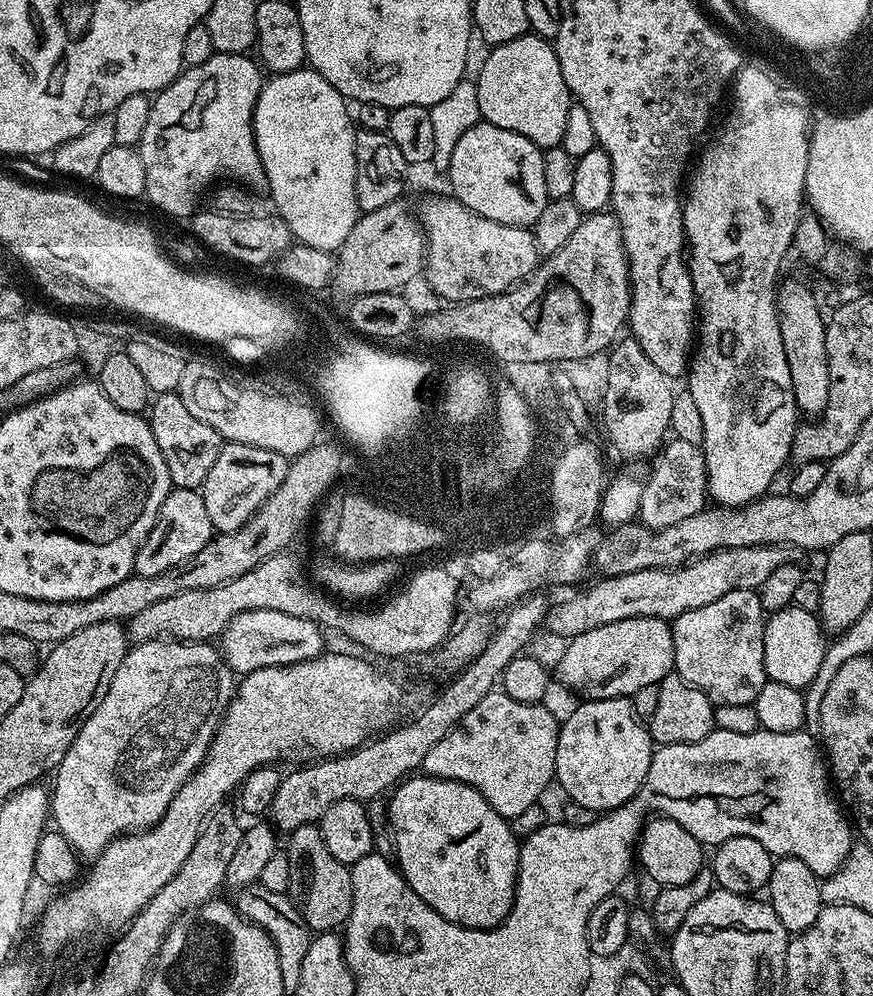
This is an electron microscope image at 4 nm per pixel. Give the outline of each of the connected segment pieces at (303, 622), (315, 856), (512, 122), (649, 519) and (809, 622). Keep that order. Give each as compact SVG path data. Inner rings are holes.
M250 610L235 616L224 629L222 655L236 674L247 674L270 666L297 664L312 660L325 651L323 634L321 625L313 620L294 618L294 614L282 614L278 610Z
M316 824L298 826L287 833L286 851L290 862L288 895L313 933L331 932L347 925L348 915L356 899L354 872L351 867L334 858Z
M525 34L505 44L497 44L489 52L492 53L485 58L480 73L474 76L481 121L502 126L502 130L514 130L514 134L530 138L530 142L537 144L541 150L561 147L570 97L566 82L562 78L562 66L558 66L555 47L538 35Z
M669 439L655 453L652 462L652 473L644 480L638 513L639 523L645 528L665 528L682 522L682 518L697 516L704 511L708 496L708 475L700 445Z
M789 606L771 613L764 621L764 669L768 679L774 682L782 682L782 686L794 686L807 689L807 684L816 680L820 667L824 664L824 639L826 633L818 619L817 613L807 612L795 606Z

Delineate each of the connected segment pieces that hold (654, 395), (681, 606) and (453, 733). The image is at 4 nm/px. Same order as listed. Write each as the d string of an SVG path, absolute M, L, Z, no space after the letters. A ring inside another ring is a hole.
M635 338L627 339L621 339L610 350L610 372L602 399L604 428L609 442L626 459L640 460L643 456L651 457L669 435L674 387L670 377L646 358L646 350L642 350L640 343Z
M763 544L762 546L742 546L741 548L719 548L716 552L709 552L706 556L701 556L695 560L691 560L689 564L680 564L677 568L651 568L650 570L638 570L630 574L618 574L617 576L604 576L600 578L597 584L592 584L588 588L588 592L576 592L569 600L564 600L561 604L553 603L548 609L546 617L546 627L556 636L564 636L563 638L571 638L578 634L586 634L586 630L598 630L598 626L606 626L610 622L622 622L626 618L658 618L659 620L667 620L669 622L677 620L682 614L686 614L686 610L698 610L698 606L707 606L709 602L718 602L718 598L722 598L722 594L730 594L734 590L758 590L762 586L762 582L766 582L766 578L770 578L770 574L774 574L774 570L778 570L778 566L789 563L793 559L794 552L791 547L783 544Z
M493 690L457 722L426 754L422 768L440 780L469 784L490 802L498 815L511 818L530 810L556 775L554 754L561 721L544 704L515 701L503 690Z

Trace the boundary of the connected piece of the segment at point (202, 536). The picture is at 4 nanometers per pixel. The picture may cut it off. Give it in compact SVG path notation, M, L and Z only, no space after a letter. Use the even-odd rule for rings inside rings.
M173 488L168 493L166 502L162 502L162 510L158 510L158 518L136 555L137 576L153 576L162 574L171 568L179 569L206 546L214 535L210 522L210 514L206 514L206 502L203 495L194 488Z

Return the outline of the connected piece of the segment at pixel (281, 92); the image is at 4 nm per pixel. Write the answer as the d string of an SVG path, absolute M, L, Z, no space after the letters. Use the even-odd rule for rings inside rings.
M310 66L282 72L271 79L261 87L252 119L256 149L268 179L268 192L276 203L275 211L299 243L335 253L346 238L350 238L350 230L354 230L358 219L354 154L357 129L350 115L349 101Z

